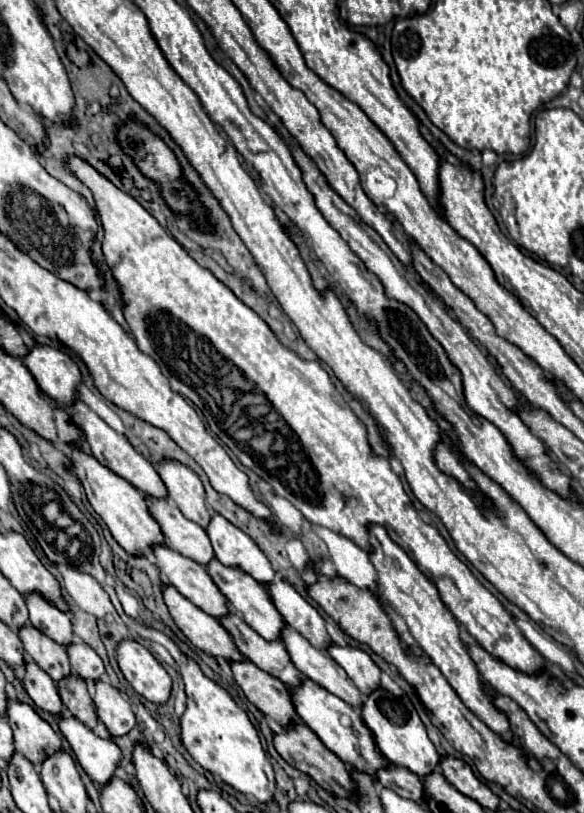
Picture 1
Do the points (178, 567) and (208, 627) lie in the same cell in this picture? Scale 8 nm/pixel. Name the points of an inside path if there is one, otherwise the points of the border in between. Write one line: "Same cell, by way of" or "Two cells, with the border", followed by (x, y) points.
Two cells, with the border (171, 585), (183, 594), (187, 600), (195, 604), (197, 608), (220, 621)

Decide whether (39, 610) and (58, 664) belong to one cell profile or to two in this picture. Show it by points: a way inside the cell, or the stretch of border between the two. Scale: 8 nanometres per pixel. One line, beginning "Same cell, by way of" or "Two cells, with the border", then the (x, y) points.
Two cells, with the border (28, 623), (37, 628), (37, 630), (41, 630), (43, 634), (46, 634), (46, 637), (52, 638), (58, 645), (65, 645), (66, 647)

